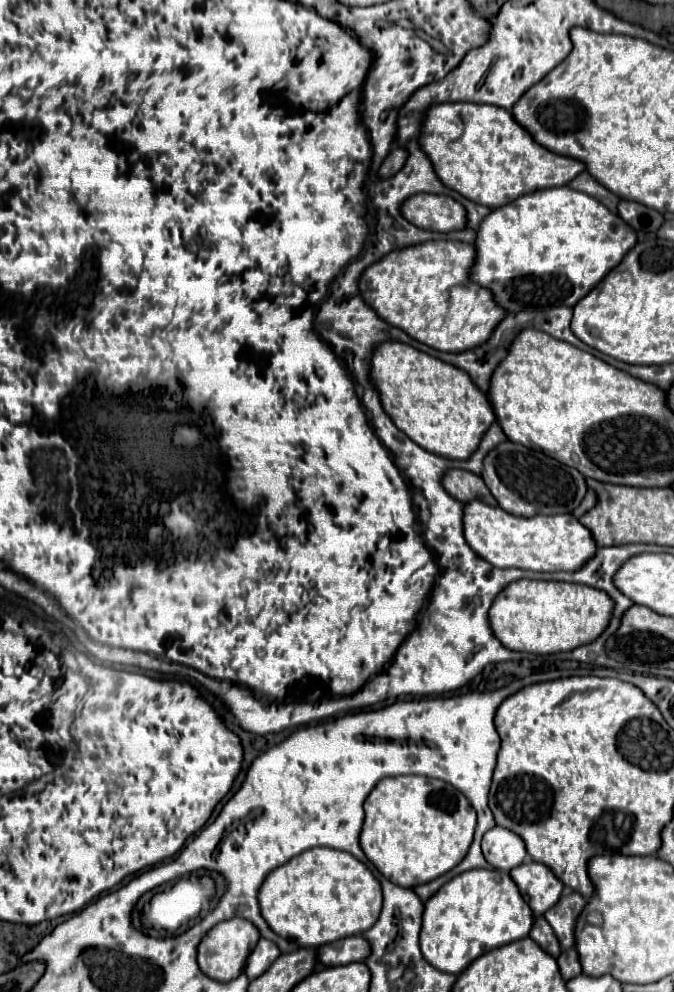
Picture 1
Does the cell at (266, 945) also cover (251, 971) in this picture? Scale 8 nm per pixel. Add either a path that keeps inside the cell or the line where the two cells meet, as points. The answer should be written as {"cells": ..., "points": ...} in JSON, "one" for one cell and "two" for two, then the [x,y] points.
{"cells":"one","points":[[263,958]]}

